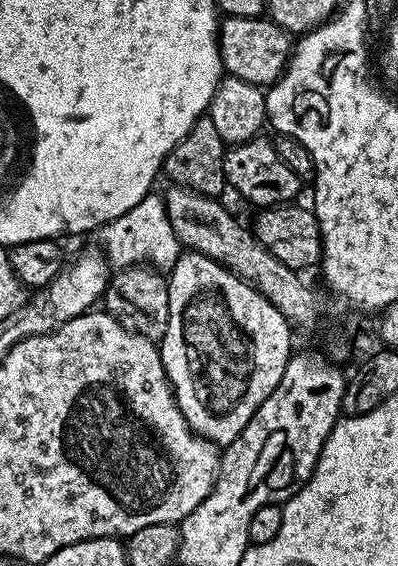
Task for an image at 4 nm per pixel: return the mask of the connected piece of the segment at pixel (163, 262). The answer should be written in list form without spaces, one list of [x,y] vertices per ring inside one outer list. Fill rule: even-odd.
[[[151,192],[130,212],[125,212],[123,216],[98,229],[98,245],[114,269],[150,264],[156,269],[170,270],[180,258],[183,248],[171,228],[164,199],[156,194]]]

